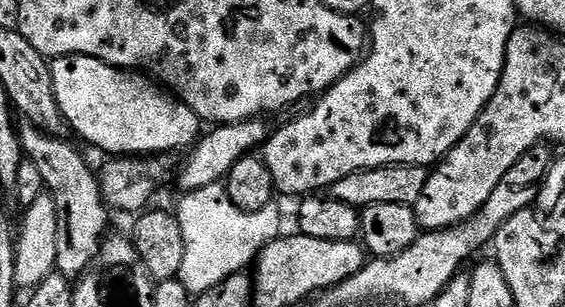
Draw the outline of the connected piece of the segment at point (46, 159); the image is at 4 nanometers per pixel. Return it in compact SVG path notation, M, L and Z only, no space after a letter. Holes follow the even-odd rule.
M31 124L20 126L22 154L35 163L44 188L57 204L59 215L59 255L56 272L62 277L77 279L93 264L101 242L106 236L105 224L111 216L105 200L101 198L101 183L96 172L89 170L85 157L73 145L68 145L61 135L44 133ZM50 189L50 190L49 190Z

